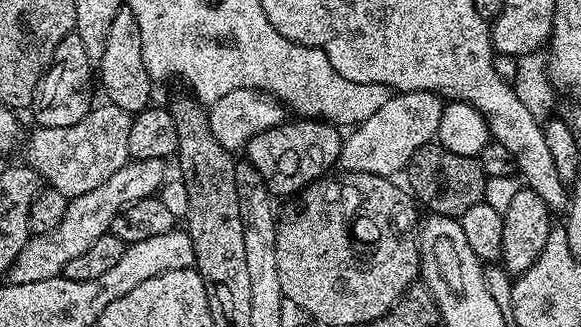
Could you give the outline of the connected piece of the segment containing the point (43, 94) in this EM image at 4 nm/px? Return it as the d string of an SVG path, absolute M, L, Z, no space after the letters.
M72 31L62 39L60 46L56 46L50 65L38 83L32 105L35 120L33 123L39 128L76 126L76 122L80 122L80 118L84 118L84 114L90 112L90 95L93 94L94 88L96 92L96 76L92 71L88 50L84 50L84 42L80 42L78 33Z

